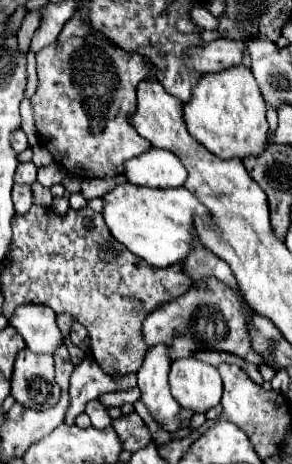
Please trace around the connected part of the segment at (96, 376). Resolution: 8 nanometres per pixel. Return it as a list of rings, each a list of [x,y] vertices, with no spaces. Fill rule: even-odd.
[[[85,357],[83,363],[77,365],[71,375],[69,413],[65,413],[65,423],[73,425],[73,419],[85,411],[85,405],[97,399],[99,395],[131,389],[135,385],[137,385],[137,377],[135,373],[129,373],[129,379],[121,379],[121,387],[117,387],[117,383],[113,383],[113,377],[103,373],[93,357]]]

